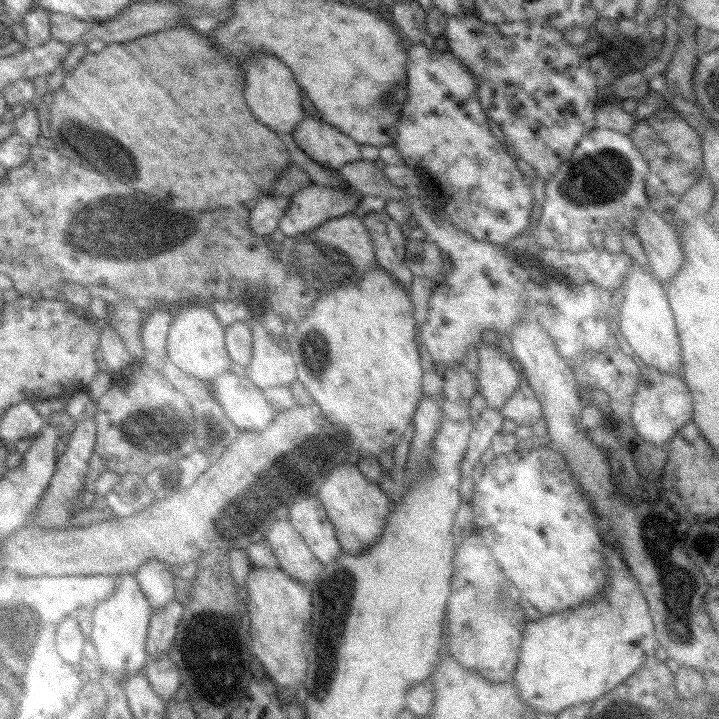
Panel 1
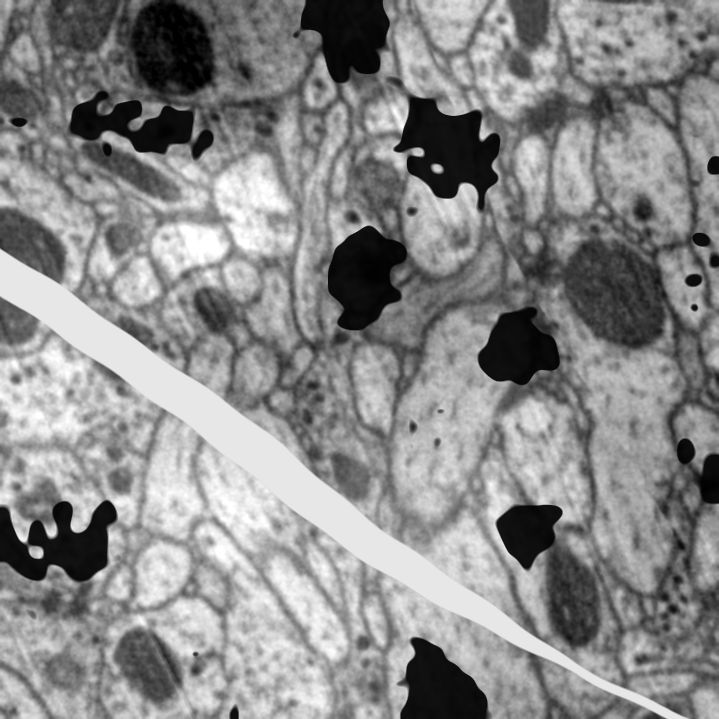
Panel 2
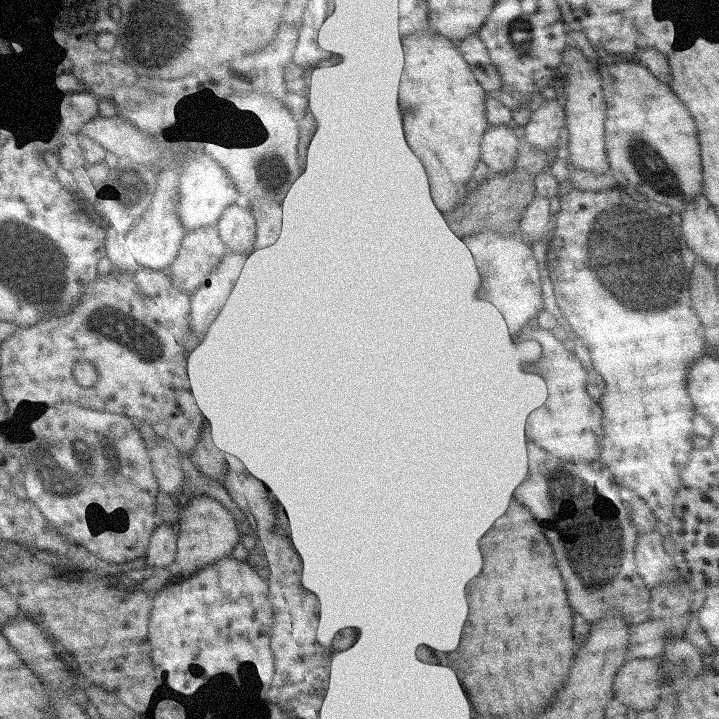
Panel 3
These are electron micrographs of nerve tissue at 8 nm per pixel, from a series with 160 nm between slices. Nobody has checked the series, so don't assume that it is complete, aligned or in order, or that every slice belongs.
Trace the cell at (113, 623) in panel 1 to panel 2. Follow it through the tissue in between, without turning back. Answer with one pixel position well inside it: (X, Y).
(173, 502)

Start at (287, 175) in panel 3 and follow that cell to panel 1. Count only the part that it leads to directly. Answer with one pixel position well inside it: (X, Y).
(195, 346)

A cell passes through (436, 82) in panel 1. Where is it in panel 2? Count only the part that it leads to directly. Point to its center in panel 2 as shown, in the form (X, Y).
(517, 56)

